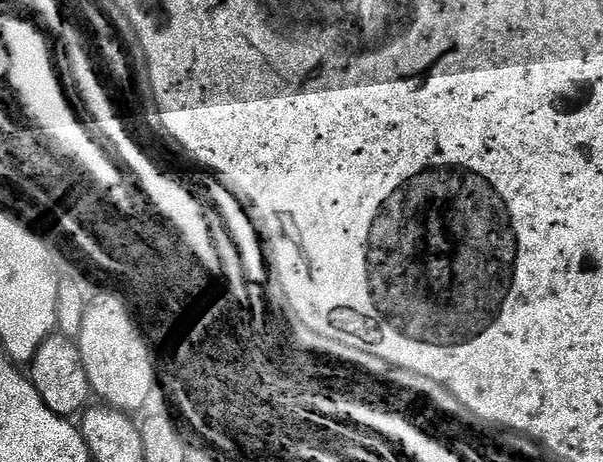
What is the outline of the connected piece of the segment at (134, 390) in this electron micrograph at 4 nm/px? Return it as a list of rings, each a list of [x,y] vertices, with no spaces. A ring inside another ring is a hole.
[[[99,294],[86,303],[77,339],[81,360],[89,376],[91,393],[112,410],[136,412],[151,398],[157,382],[157,362],[151,359],[148,339],[135,327],[127,306],[115,294]]]

